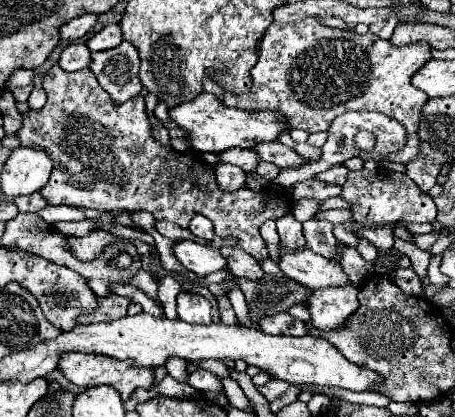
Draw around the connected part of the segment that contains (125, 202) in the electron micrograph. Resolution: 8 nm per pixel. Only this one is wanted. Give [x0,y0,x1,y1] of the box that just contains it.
[18,64,292,262]

